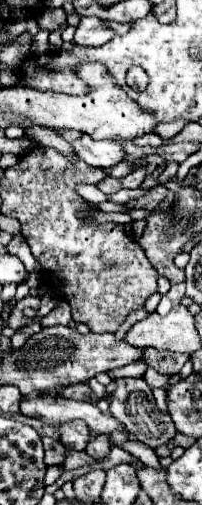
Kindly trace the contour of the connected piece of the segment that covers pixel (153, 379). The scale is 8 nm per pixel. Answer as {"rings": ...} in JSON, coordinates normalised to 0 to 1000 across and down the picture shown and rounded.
{"rings":[[[733,727],[733,735],[713,739],[713,754],[762,770],[762,766],[812,766],[832,758],[832,747],[782,739],[782,735],[762,735],[752,727]]]}

